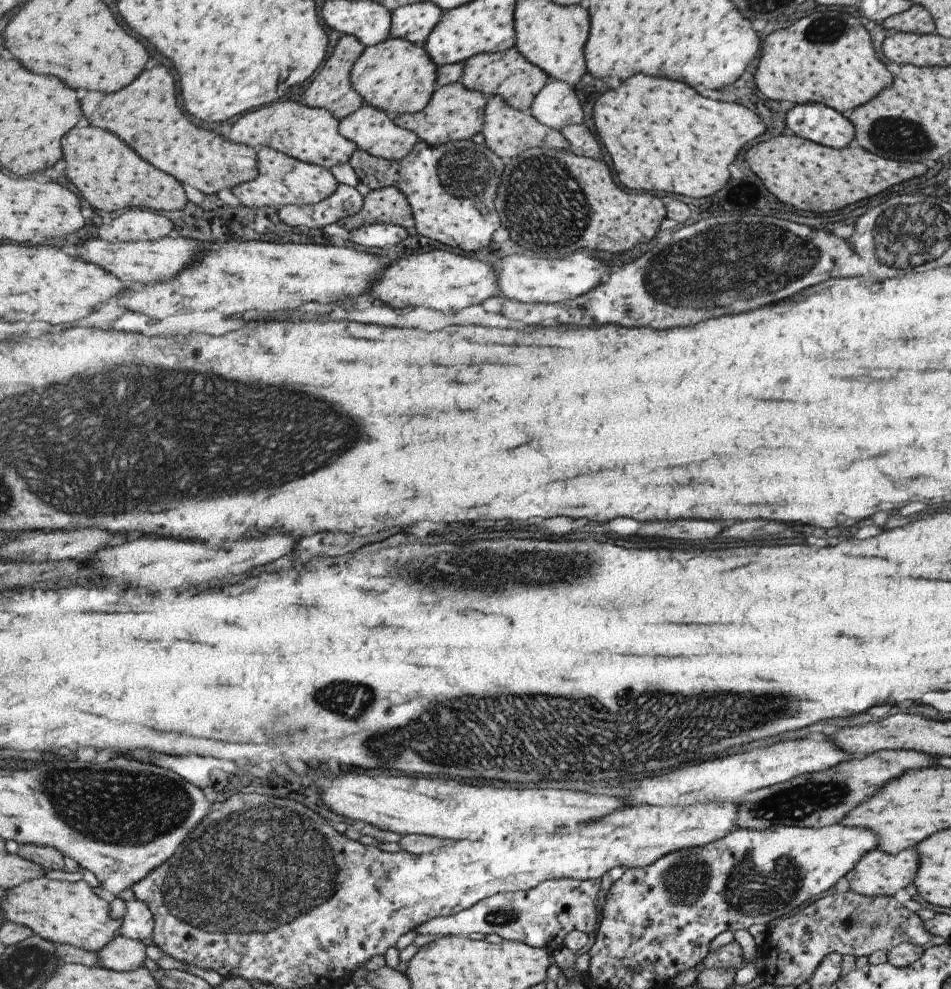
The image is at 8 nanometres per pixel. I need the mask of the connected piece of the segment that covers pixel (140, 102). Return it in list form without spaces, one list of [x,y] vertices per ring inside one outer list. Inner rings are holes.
[[[165,66],[153,68],[151,72],[147,70],[117,94],[87,92],[83,98],[83,112],[93,126],[119,134],[129,146],[135,146],[147,162],[205,194],[219,194],[223,188],[235,188],[237,184],[259,176],[258,149],[235,144],[221,134],[215,134],[213,148],[213,132],[199,128],[191,118],[187,118],[179,106],[175,76]]]

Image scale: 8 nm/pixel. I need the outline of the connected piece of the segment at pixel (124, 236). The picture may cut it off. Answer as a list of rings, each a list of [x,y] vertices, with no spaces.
[[[149,209],[126,211],[109,224],[101,224],[99,237],[108,242],[138,242],[166,238],[174,234],[173,222]]]

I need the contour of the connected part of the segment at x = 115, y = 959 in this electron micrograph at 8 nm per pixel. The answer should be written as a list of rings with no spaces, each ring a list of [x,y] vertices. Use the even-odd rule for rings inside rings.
[[[121,933],[105,950],[99,950],[99,960],[105,969],[133,972],[141,968],[143,960],[147,958],[146,947],[143,942]]]

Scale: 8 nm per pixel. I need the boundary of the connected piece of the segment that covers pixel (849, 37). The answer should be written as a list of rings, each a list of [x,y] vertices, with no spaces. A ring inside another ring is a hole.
[[[821,10],[813,12],[813,16],[805,16],[791,24],[789,28],[777,30],[765,36],[759,44],[757,68],[753,74],[753,82],[765,102],[781,102],[785,100],[791,104],[820,103],[835,110],[837,113],[854,110],[891,86],[894,76],[877,58],[871,44],[871,38],[858,20],[857,16],[850,16],[839,10]]]

